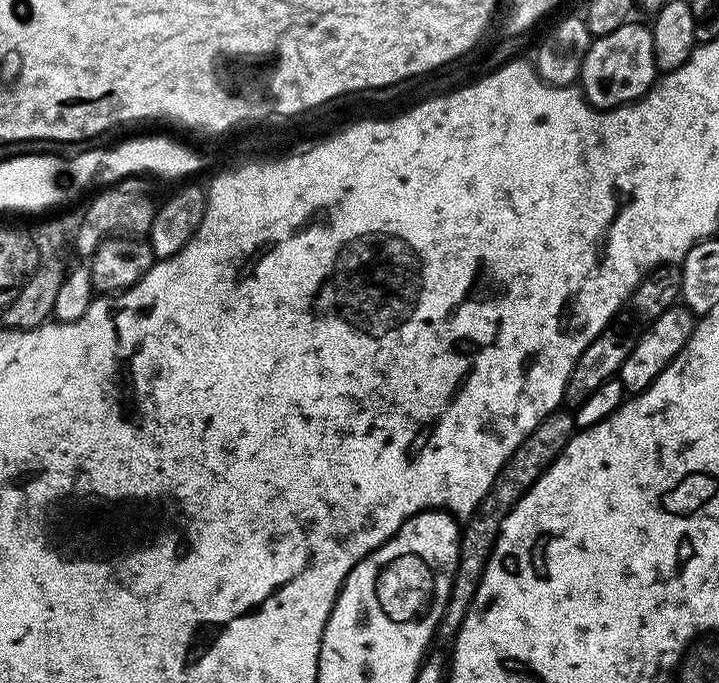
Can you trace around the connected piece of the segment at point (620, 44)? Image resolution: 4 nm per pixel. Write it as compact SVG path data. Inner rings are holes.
M625 22L618 30L610 34L595 37L586 50L578 87L583 92L591 108L609 112L624 104L633 104L640 100L652 88L658 79L658 69L654 58L654 42L651 27Z

